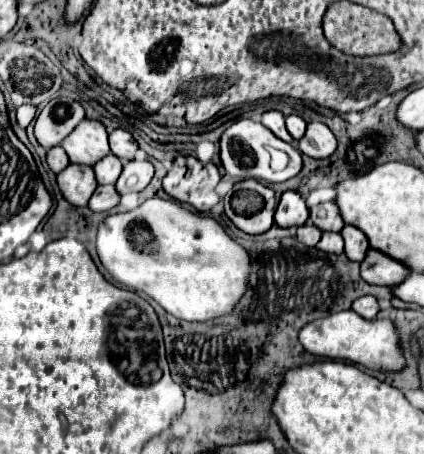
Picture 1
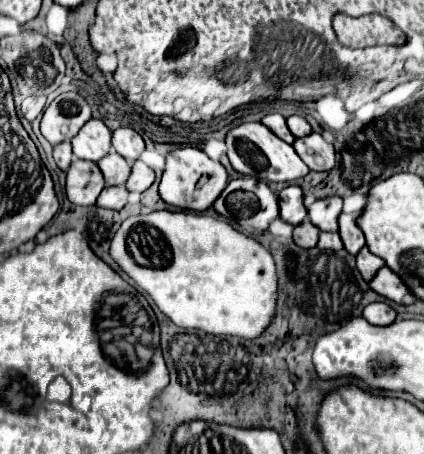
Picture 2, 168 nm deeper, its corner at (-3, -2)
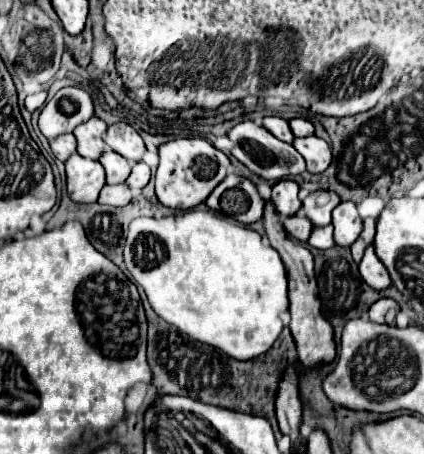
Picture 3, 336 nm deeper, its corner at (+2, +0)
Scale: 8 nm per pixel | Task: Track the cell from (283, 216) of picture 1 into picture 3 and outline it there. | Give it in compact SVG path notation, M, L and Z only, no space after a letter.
M279 180L279 182L273 186L271 204L275 206L275 210L277 210L283 218L295 216L297 210L301 208L301 200L299 200L297 192L299 192L299 186L297 186L293 180Z

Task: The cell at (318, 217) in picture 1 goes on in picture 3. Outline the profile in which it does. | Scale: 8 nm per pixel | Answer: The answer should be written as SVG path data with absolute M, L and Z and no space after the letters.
M317 190L303 200L303 212L315 226L331 224L331 210L339 204L339 196L331 190Z

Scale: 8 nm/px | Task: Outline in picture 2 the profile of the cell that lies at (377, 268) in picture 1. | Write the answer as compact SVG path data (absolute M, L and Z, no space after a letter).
M364 246L356 254L356 266L358 266L358 272L364 276L364 280L370 282L372 274L376 274L380 270L380 266L384 266L384 260L380 260L378 256L372 256L372 252Z

